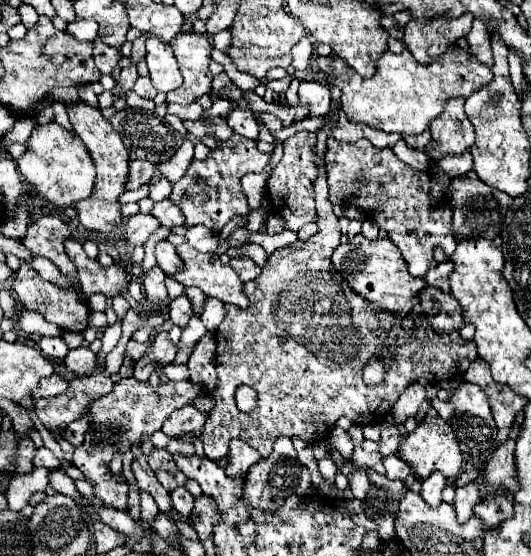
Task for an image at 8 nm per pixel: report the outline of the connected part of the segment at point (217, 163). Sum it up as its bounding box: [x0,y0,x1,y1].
[171,134,269,232]

